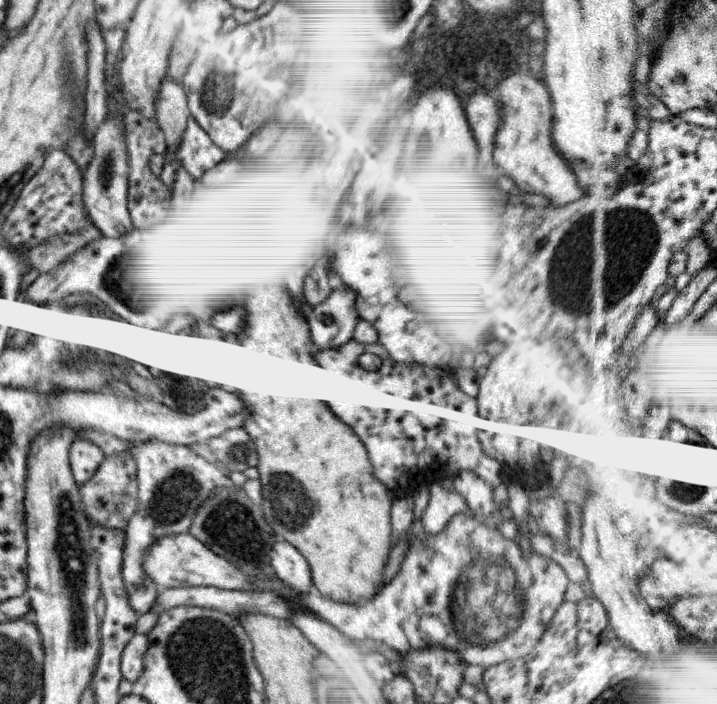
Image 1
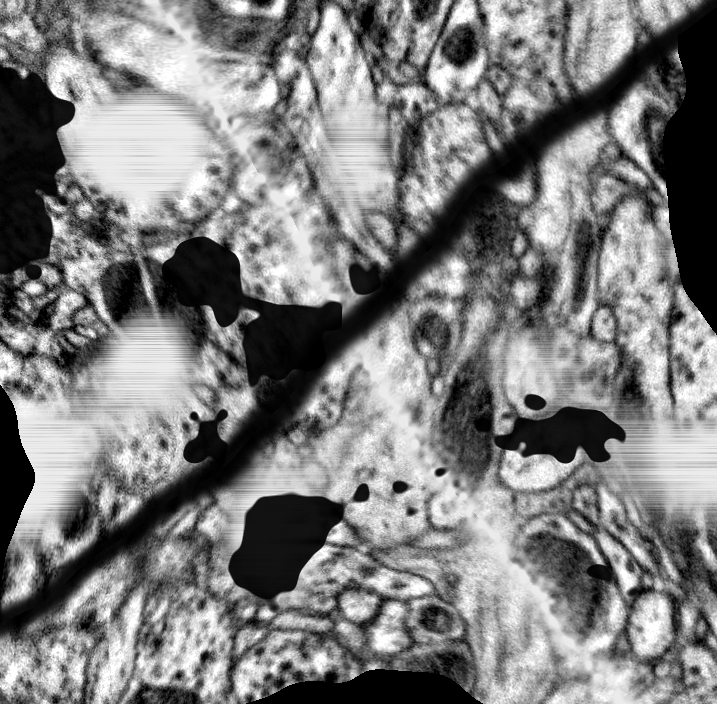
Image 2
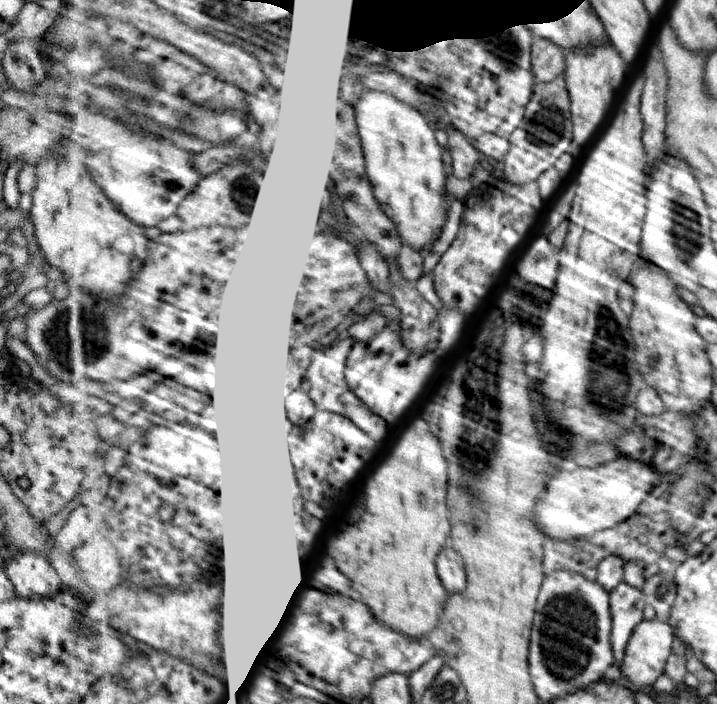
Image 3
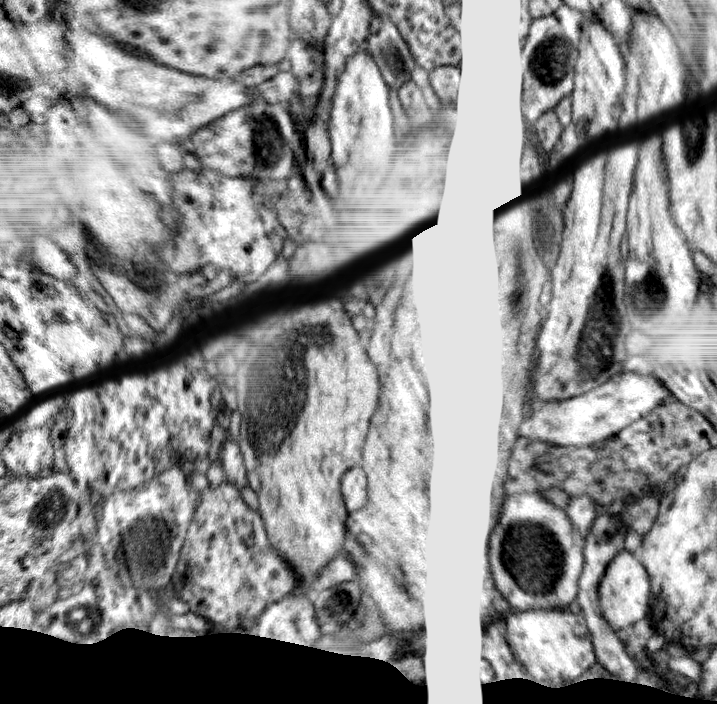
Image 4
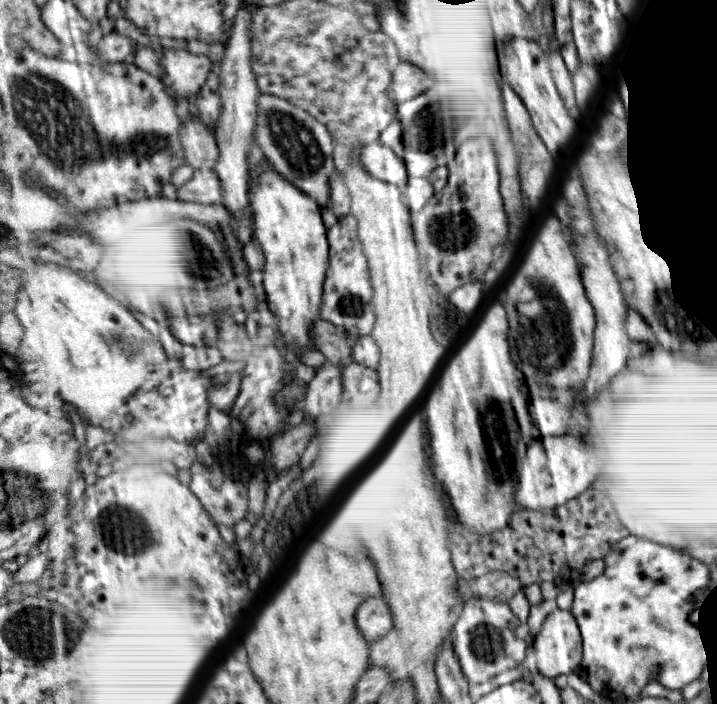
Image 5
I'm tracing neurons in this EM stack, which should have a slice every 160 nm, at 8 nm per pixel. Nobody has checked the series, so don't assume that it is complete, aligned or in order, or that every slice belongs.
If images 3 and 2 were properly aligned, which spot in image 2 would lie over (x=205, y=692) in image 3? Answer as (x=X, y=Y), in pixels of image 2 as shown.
(x=189, y=627)

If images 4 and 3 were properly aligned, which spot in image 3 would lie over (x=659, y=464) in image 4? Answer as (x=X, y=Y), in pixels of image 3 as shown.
(x=678, y=536)

